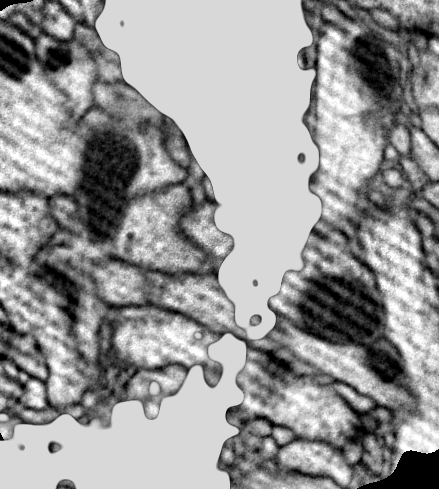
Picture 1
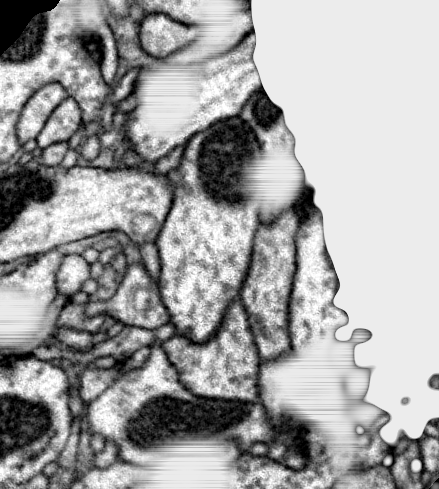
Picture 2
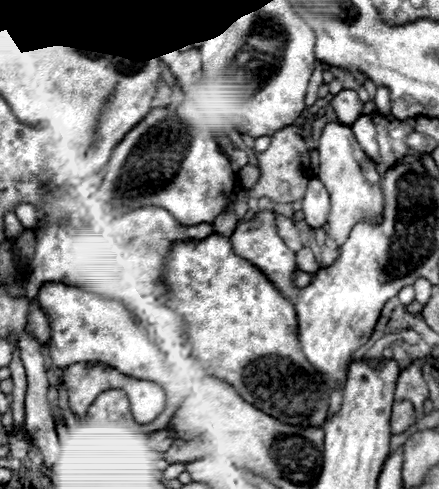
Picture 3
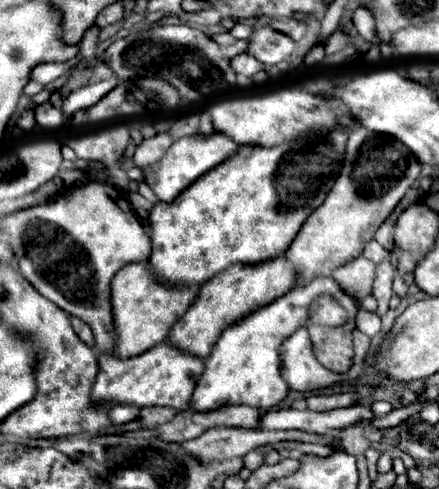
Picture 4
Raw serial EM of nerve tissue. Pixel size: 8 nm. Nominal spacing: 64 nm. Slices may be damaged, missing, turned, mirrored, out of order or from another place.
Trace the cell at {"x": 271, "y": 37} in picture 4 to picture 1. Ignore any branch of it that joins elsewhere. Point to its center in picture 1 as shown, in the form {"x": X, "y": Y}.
{"x": 432, "y": 161}

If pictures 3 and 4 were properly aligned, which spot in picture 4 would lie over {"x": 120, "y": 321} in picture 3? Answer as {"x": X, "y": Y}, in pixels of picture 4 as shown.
{"x": 246, "y": 325}

